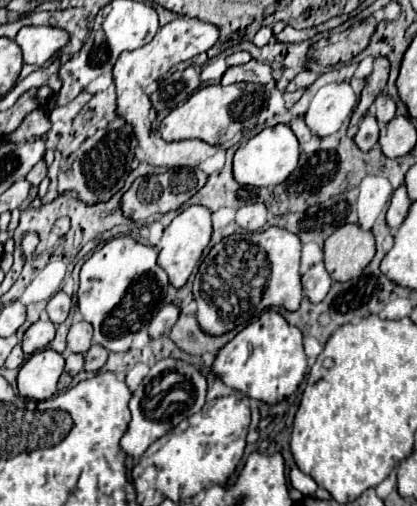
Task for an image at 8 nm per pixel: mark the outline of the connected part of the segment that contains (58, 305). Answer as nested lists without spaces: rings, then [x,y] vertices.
[[[58,291],[50,301],[48,301],[48,317],[54,325],[60,325],[64,323],[64,319],[68,317],[68,311],[70,311],[70,297],[64,293],[64,291]]]

